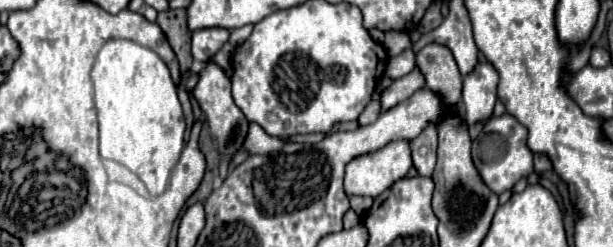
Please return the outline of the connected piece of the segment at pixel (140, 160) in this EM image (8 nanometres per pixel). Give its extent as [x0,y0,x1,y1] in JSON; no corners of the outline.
[92,39,186,195]

